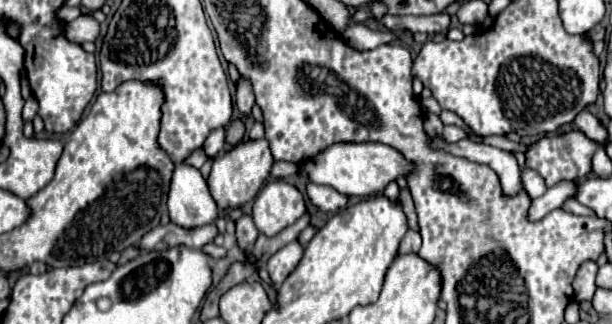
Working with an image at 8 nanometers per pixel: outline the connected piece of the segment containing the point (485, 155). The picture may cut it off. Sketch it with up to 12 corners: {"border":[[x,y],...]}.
{"border":[[461,139],[429,141],[455,157],[489,165],[507,197],[519,195],[521,169],[509,151]]}

